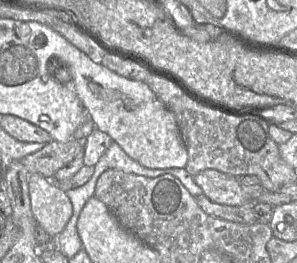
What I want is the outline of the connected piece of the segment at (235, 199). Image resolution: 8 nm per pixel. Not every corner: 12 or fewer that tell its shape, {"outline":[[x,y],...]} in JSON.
{"outline":[[206,169],[194,181],[212,202],[253,202],[238,177]]}

